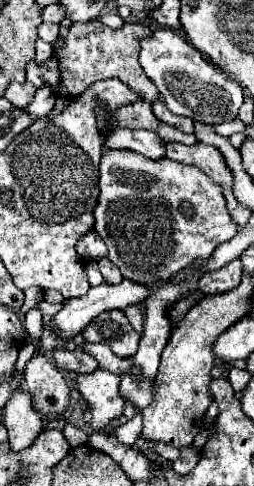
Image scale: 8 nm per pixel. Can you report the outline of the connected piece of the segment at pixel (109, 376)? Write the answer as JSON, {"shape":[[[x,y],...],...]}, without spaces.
{"shape":[[[94,370],[88,376],[76,376],[76,380],[80,394],[92,408],[94,420],[98,420],[98,426],[92,428],[104,430],[112,418],[122,414],[124,398],[118,394],[120,376],[106,370]]]}

